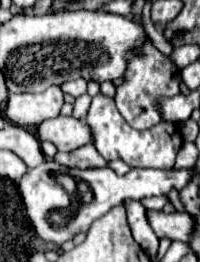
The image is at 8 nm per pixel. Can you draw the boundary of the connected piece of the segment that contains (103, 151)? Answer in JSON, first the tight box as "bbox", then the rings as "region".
{"bbox":[87,94,183,168],"region":[[[97,94],[91,102],[89,114],[87,114],[87,126],[93,134],[93,144],[97,152],[109,162],[121,158],[131,168],[173,168],[175,156],[183,144],[183,136],[177,124],[161,122],[149,130],[135,130],[131,128],[123,116],[117,112],[115,100],[103,94]]]}

